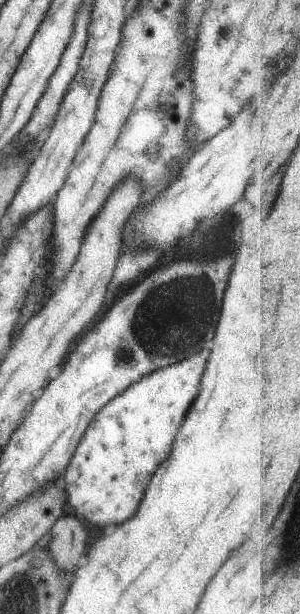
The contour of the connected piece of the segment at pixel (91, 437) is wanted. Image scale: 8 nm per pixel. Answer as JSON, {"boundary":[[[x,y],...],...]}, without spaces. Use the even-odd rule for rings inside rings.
{"boundary":[[[202,349],[184,361],[154,370],[116,394],[98,410],[82,433],[66,469],[59,478],[66,511],[80,517],[88,528],[94,526],[106,530],[110,529],[110,525],[118,525],[132,517],[138,501],[142,499],[142,491],[148,485],[148,479],[158,463],[162,463],[168,455],[178,425],[182,423],[186,409],[198,393],[198,379],[204,369],[206,357],[208,349]]]}

